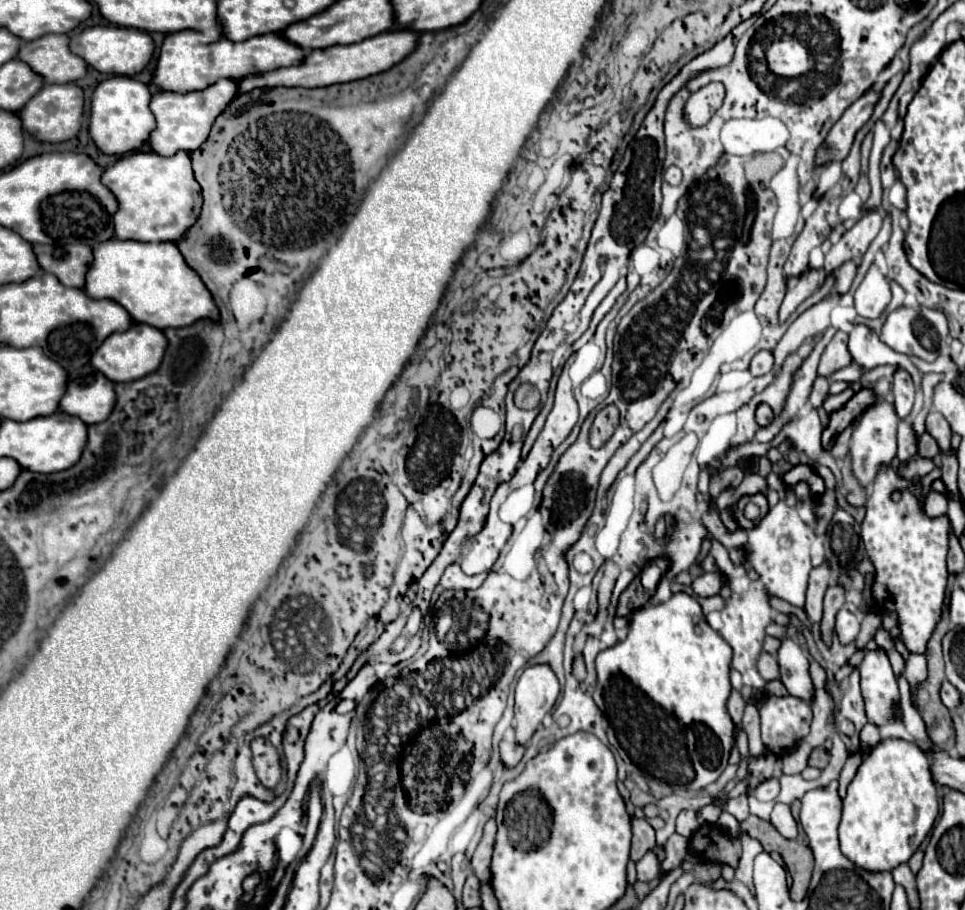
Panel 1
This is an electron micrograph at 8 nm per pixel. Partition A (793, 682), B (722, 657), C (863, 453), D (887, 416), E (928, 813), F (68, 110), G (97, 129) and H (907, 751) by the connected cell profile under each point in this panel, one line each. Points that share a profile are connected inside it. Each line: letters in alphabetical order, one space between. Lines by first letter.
A
B
C D
E H
F
G

